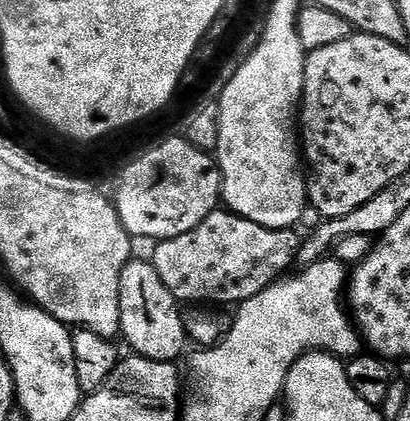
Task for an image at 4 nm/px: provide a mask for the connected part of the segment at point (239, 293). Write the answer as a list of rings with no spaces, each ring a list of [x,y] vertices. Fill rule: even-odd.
[[[218,210],[207,214],[207,218],[203,218],[195,230],[187,230],[187,234],[179,234],[175,238],[156,241],[152,245],[151,263],[159,278],[163,278],[163,286],[167,286],[167,290],[171,290],[179,302],[189,306],[240,306],[245,300],[255,298],[255,294],[267,290],[267,286],[282,279],[292,269],[289,267],[297,264],[303,239],[302,233],[299,233],[292,228],[259,226],[259,222],[251,222],[234,212]]]

